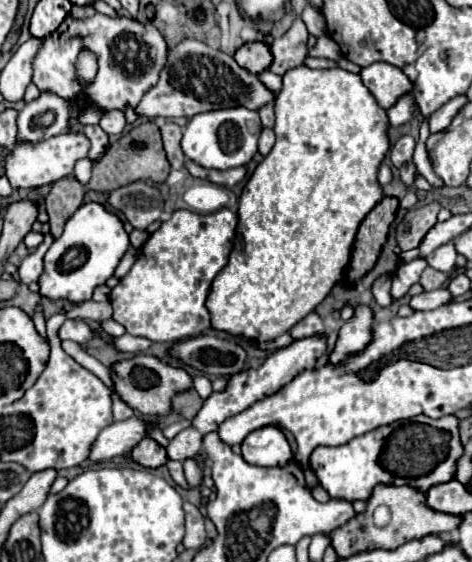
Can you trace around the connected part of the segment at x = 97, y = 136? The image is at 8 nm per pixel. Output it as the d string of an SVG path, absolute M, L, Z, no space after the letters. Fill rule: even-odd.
M98 124L84 126L82 134L92 142L92 148L96 148L96 156L100 158L104 154L104 150L108 148L108 136L102 132L102 128Z

